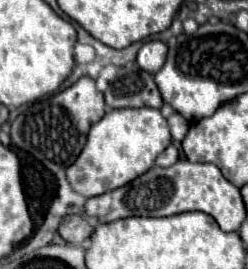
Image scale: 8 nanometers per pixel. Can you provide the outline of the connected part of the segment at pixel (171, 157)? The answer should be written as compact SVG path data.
M168 145L166 149L164 149L164 153L156 159L156 165L160 165L160 167L170 167L170 165L174 165L178 161L178 149L174 147L174 145Z

